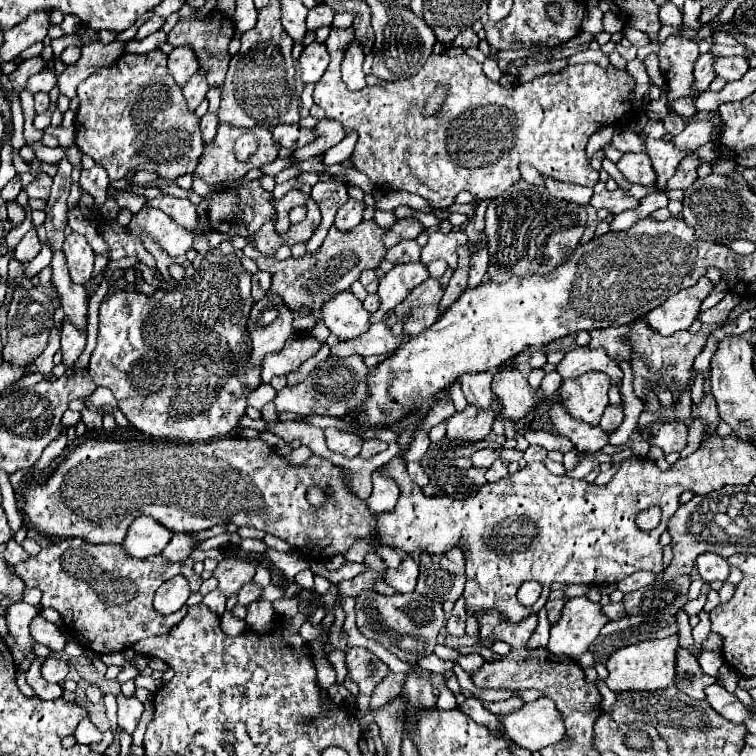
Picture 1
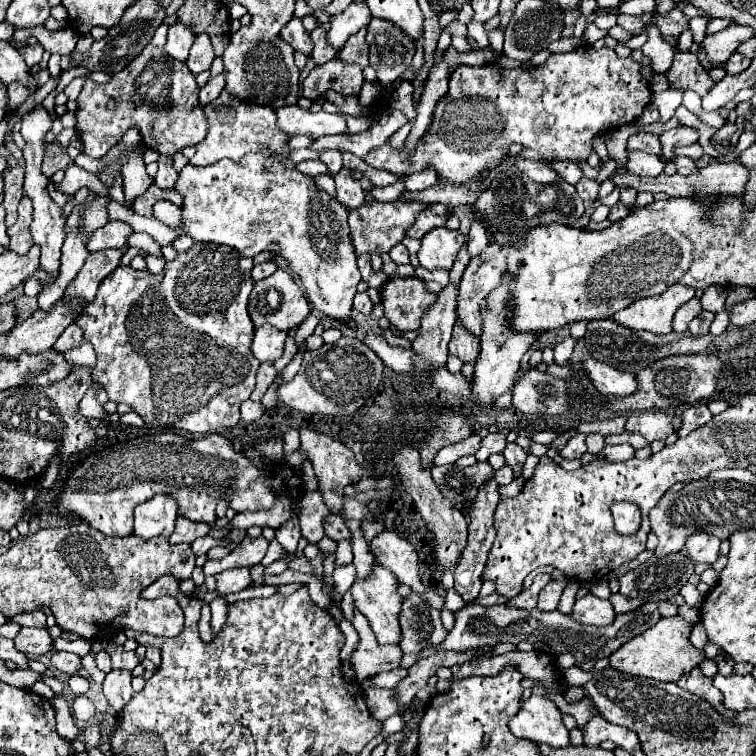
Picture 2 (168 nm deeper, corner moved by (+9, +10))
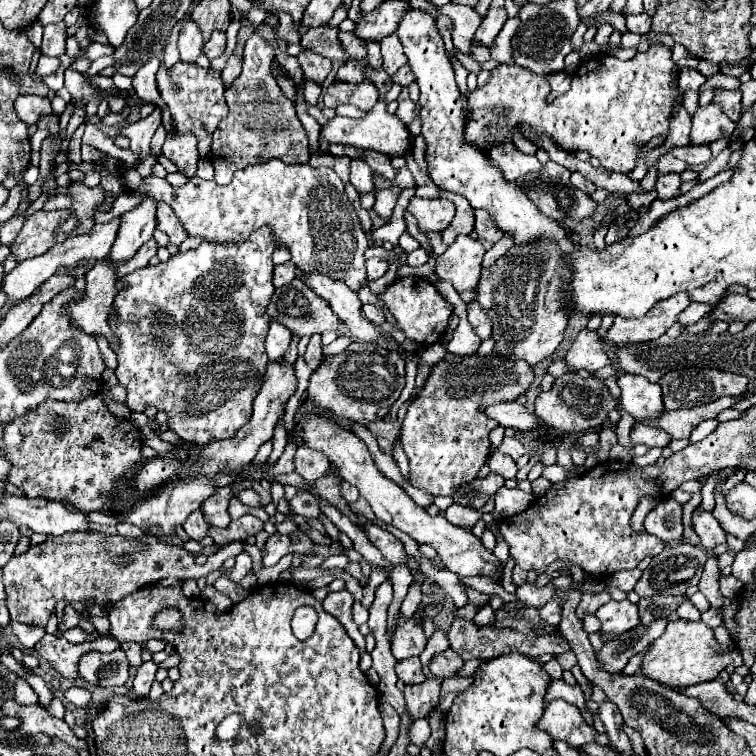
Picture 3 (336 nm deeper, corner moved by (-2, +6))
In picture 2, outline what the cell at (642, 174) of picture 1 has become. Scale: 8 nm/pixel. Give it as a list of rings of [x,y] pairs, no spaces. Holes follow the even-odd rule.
[[[627,150],[627,164],[625,168],[637,176],[659,176],[663,172],[663,162],[659,156],[641,152],[641,150]]]

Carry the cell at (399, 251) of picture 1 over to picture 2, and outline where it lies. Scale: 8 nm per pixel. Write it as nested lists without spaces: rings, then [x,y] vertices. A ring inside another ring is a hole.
[[[403,244],[393,246],[393,248],[389,250],[389,256],[393,258],[395,264],[407,264],[407,262],[409,262],[409,252],[407,252],[407,248],[405,248]]]

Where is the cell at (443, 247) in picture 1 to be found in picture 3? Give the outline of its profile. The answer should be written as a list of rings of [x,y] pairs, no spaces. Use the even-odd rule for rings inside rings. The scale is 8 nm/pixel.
[[[458,236],[448,250],[436,258],[436,274],[442,280],[450,280],[458,292],[474,290],[480,280],[484,246],[470,236]]]

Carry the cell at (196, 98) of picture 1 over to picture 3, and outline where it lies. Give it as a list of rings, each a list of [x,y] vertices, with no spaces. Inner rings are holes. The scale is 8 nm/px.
[[[220,30],[212,32],[210,40],[208,40],[206,46],[204,46],[204,54],[212,60],[212,58],[222,56],[224,50],[226,50],[226,32],[220,32]]]

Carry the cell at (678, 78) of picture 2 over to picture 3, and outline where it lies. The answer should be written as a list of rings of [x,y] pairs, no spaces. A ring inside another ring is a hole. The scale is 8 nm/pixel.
[[[718,90],[716,96],[714,96],[714,100],[722,106],[724,114],[726,114],[732,122],[738,122],[738,120],[740,120],[740,116],[742,116],[742,104],[740,104],[742,92],[740,92],[740,90],[736,90],[736,92]]]

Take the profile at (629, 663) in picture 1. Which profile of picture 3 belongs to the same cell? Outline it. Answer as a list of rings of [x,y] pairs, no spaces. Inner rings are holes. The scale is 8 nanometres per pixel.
[[[676,620],[668,622],[666,632],[652,644],[650,652],[644,658],[642,674],[652,680],[658,680],[660,684],[676,688],[676,686],[692,686],[714,680],[726,666],[738,667],[742,664],[740,652],[736,649],[726,649],[722,644],[718,644],[718,640],[714,638],[714,630],[708,628],[704,622]]]

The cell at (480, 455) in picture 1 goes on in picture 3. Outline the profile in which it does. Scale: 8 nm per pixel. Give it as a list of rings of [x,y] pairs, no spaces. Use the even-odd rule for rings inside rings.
[[[504,438],[502,446],[498,450],[512,456],[512,460],[518,460],[520,456],[524,456],[524,446],[522,446],[522,442],[518,438]]]

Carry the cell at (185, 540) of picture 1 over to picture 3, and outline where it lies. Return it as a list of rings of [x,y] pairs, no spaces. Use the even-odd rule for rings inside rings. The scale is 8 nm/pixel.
[[[202,510],[192,512],[182,526],[184,526],[186,534],[188,534],[192,540],[200,540],[200,538],[204,538],[204,536],[208,534],[208,524],[206,524],[206,520],[204,520]]]

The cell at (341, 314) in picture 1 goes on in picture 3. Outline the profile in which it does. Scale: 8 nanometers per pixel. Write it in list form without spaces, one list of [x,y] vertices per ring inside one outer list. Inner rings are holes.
[[[270,160],[238,170],[228,186],[194,176],[182,188],[170,188],[166,178],[152,174],[148,194],[156,202],[170,204],[190,236],[202,236],[210,242],[244,242],[250,232],[268,224],[276,236],[276,244],[290,248],[292,262],[302,272],[320,272],[342,280],[354,292],[366,282],[364,250],[368,248],[368,240],[344,192],[344,182],[330,168]]]

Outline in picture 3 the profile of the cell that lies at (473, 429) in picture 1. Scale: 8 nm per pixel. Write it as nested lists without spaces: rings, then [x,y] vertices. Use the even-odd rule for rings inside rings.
[[[536,240],[536,244],[524,244],[524,248],[510,248],[496,264],[482,270],[476,300],[494,324],[496,354],[538,364],[558,348],[568,324],[568,310],[560,304],[564,276],[568,276],[568,268],[560,264],[560,248],[552,240]]]

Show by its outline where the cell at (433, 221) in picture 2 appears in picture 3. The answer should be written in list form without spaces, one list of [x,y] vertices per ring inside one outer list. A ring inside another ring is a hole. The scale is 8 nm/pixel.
[[[460,196],[458,208],[456,208],[456,216],[454,216],[452,224],[442,232],[442,240],[446,244],[452,244],[456,240],[456,236],[470,234],[472,230],[474,230],[474,210],[468,204],[468,200],[464,200],[464,196]]]

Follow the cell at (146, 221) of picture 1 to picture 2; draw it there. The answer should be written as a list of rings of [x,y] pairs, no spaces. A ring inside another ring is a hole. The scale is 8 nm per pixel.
[[[159,200],[157,204],[153,204],[153,216],[167,224],[169,228],[181,226],[181,208],[169,200]]]

